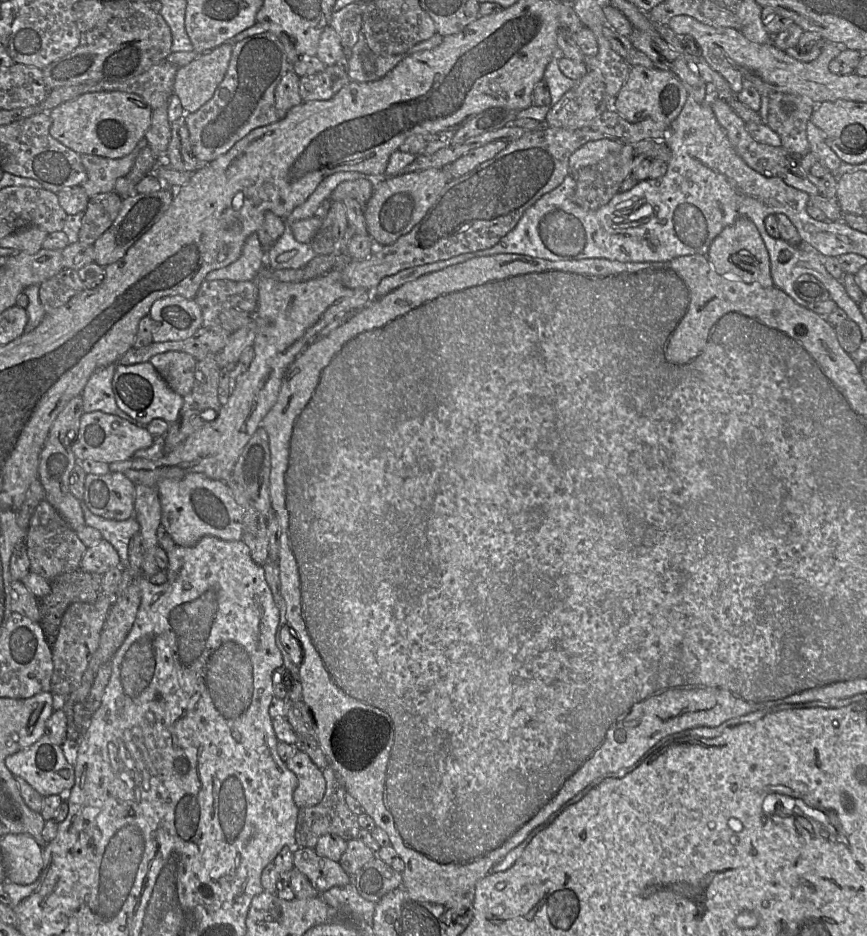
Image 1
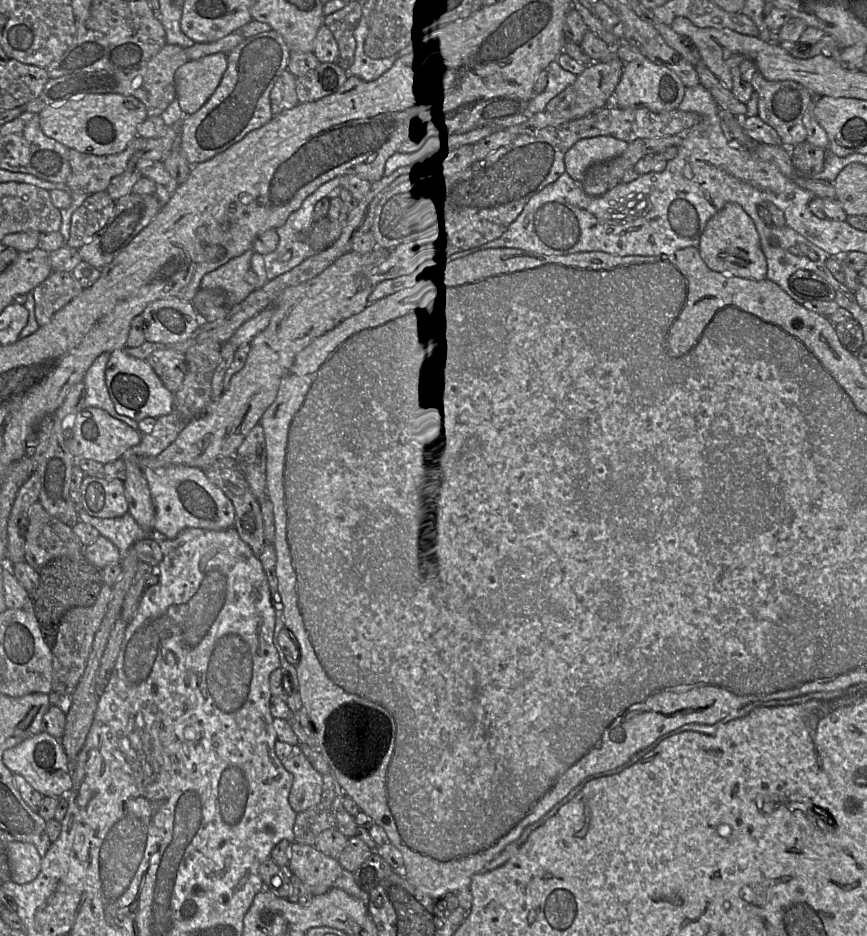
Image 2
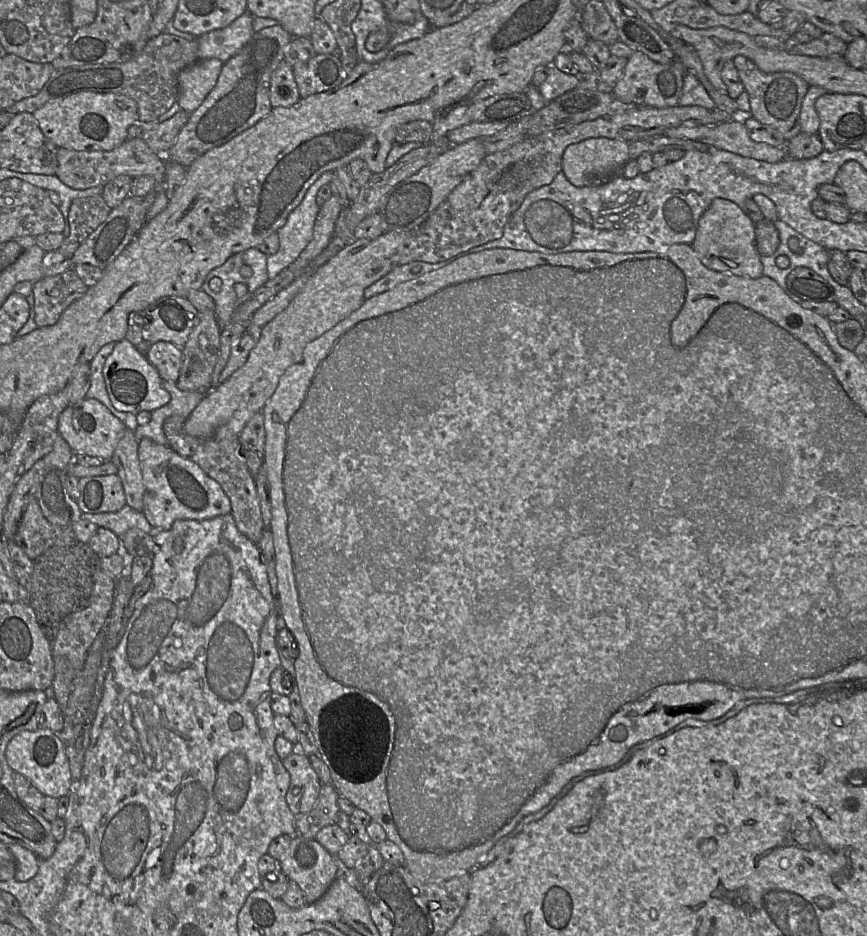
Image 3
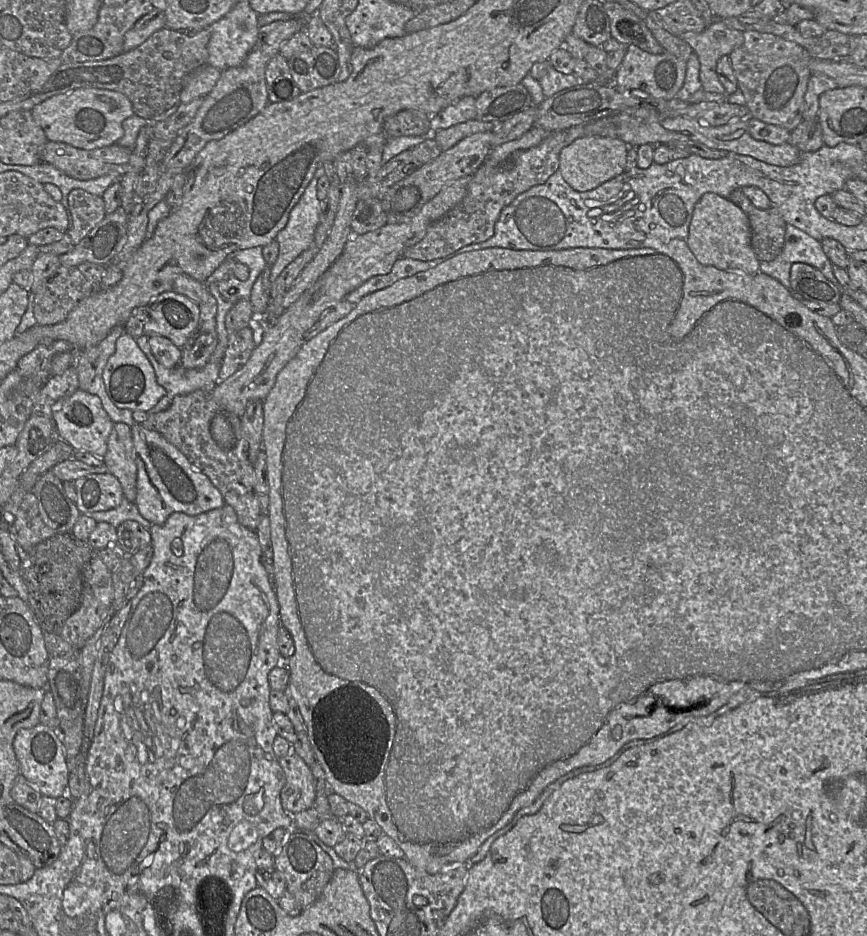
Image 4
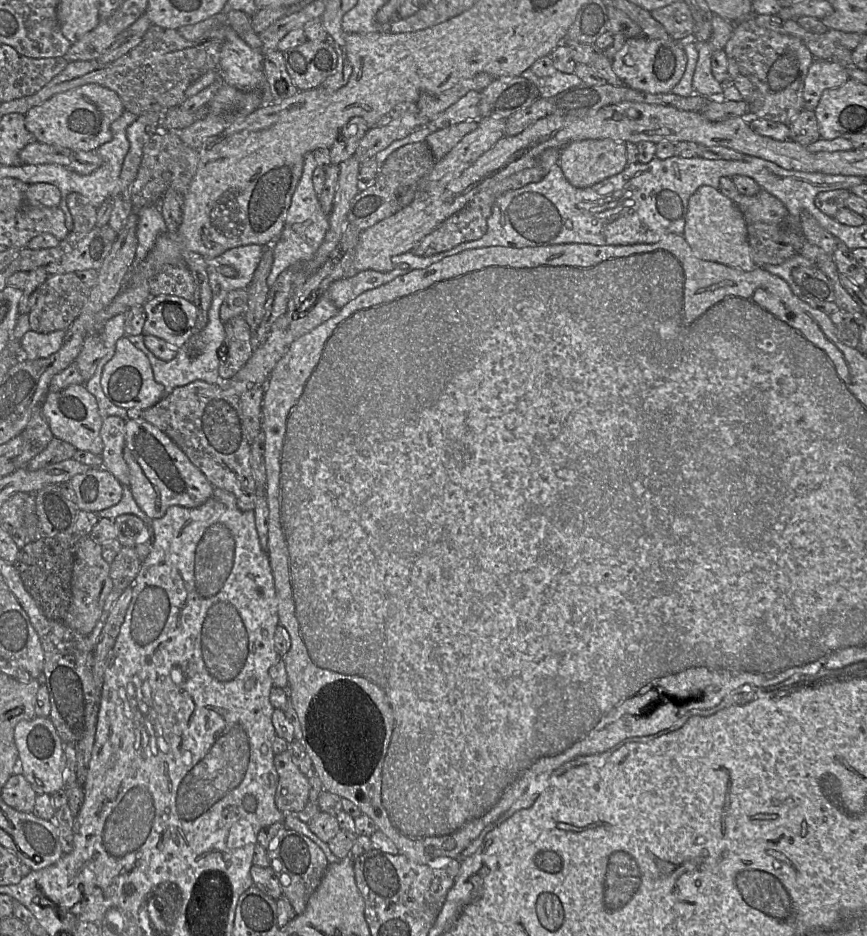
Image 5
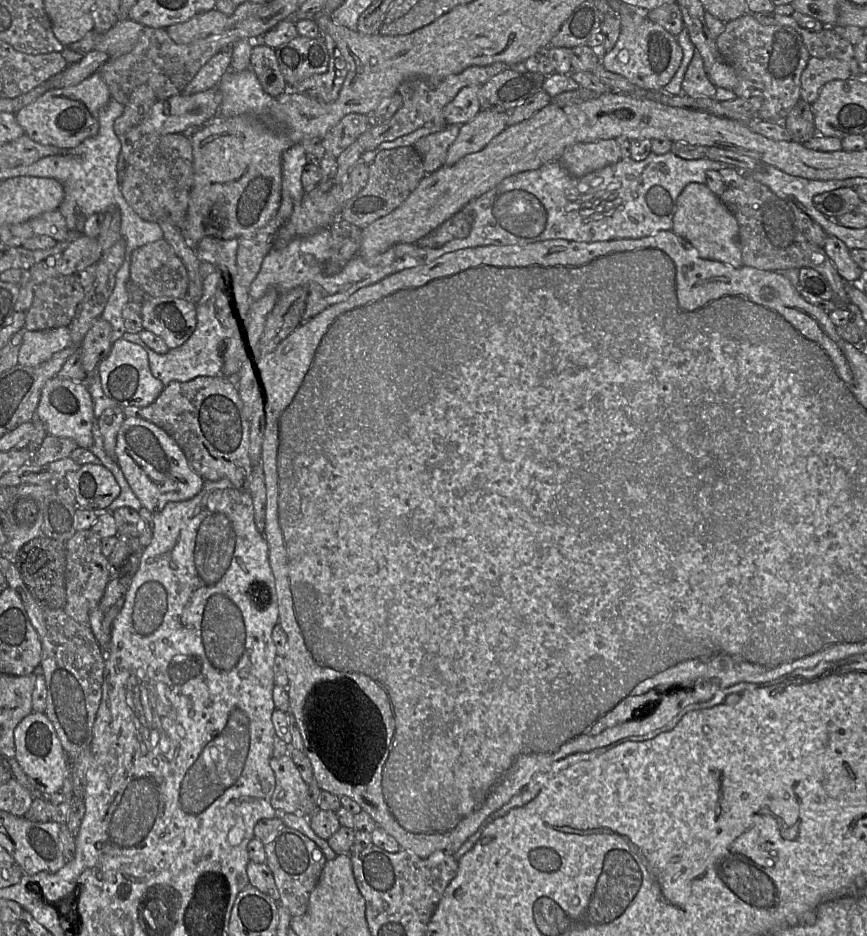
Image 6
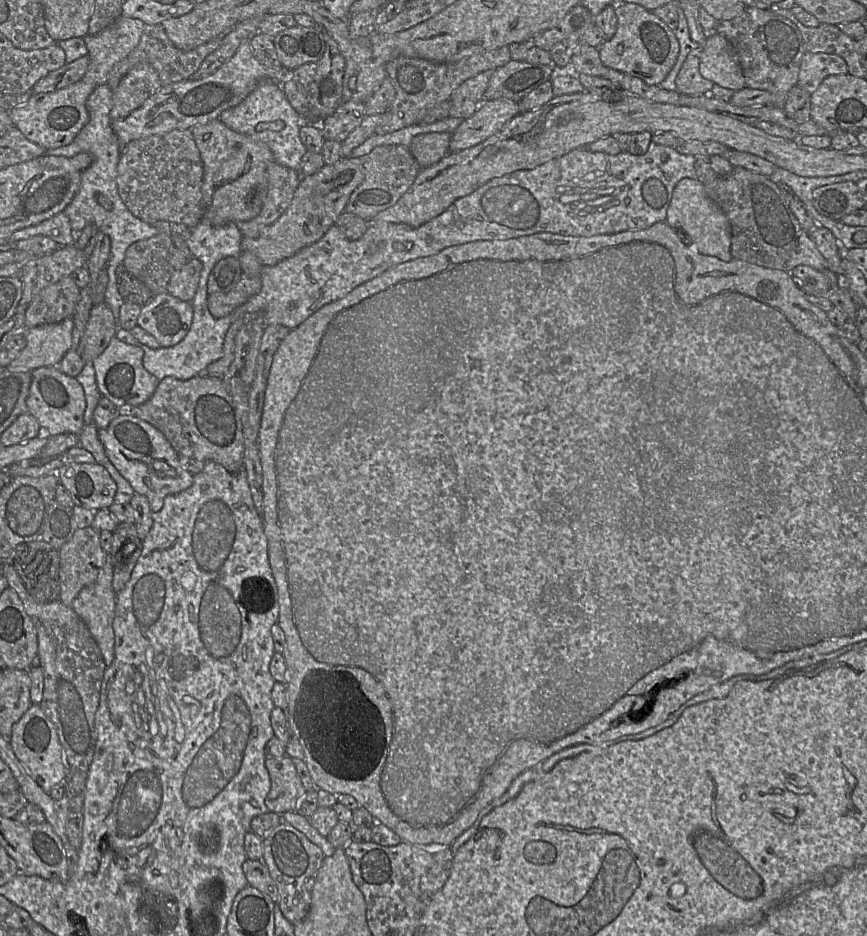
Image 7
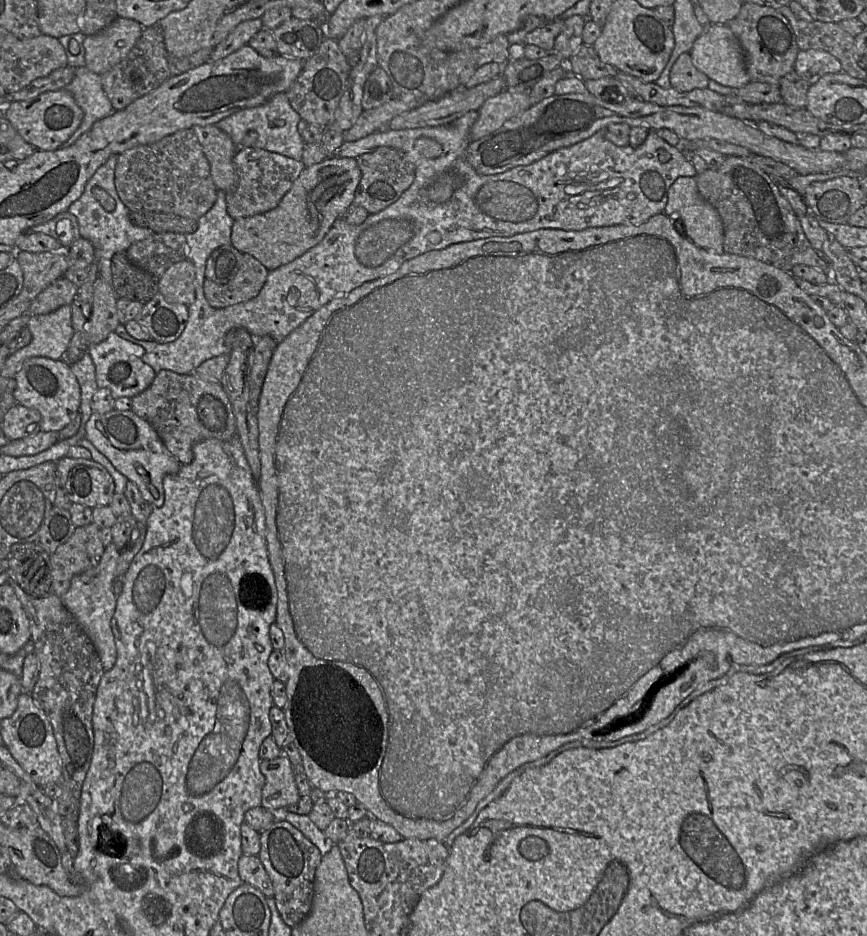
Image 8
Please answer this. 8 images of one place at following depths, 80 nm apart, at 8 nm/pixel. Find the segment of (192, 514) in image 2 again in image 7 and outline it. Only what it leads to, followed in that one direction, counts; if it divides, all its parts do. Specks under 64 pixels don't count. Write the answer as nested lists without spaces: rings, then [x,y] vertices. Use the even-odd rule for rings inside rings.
[[[119,415],[107,428],[99,429],[98,436],[111,463],[136,493],[146,497],[152,512],[161,510],[166,496],[192,485],[194,476],[182,467],[165,436],[148,422],[136,416]]]

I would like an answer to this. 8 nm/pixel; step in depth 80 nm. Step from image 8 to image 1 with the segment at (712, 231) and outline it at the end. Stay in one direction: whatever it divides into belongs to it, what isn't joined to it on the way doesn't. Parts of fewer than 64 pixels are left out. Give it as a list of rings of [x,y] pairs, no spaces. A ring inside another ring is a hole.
[[[746,217],[738,218],[719,233],[709,247],[707,258],[720,275],[746,283],[758,283],[765,288],[774,286],[766,246],[755,224]]]

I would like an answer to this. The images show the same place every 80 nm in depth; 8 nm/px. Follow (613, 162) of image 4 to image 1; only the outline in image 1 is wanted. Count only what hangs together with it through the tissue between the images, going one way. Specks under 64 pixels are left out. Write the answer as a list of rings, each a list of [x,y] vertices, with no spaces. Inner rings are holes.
[[[611,139],[589,141],[578,148],[569,158],[569,174],[579,169],[596,164],[606,157],[616,154],[623,148],[623,144]]]

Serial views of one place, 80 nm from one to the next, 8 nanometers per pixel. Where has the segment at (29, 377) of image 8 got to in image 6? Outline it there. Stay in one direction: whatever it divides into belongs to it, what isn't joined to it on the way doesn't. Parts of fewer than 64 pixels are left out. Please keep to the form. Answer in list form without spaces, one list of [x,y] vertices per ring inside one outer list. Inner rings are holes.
[[[58,376],[46,382],[36,409],[36,417],[44,424],[48,435],[70,438],[78,447],[90,449],[94,443],[92,428],[96,423],[91,394],[86,384]]]

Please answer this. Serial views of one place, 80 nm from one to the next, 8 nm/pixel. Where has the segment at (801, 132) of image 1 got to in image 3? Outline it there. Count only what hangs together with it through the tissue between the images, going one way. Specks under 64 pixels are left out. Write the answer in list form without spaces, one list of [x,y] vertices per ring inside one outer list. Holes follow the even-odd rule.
[[[742,55],[734,57],[732,61],[748,93],[752,117],[775,128],[786,141],[799,134],[802,131],[800,112],[809,88],[808,83],[791,72],[764,73],[751,60]]]

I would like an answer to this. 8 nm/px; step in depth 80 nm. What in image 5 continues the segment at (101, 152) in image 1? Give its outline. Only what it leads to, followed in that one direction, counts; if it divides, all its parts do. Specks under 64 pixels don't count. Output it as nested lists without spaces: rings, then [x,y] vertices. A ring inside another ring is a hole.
[[[85,84],[58,93],[42,104],[31,108],[25,115],[25,126],[38,142],[73,150],[96,150],[112,139],[111,124],[125,110],[114,91],[99,84]]]

